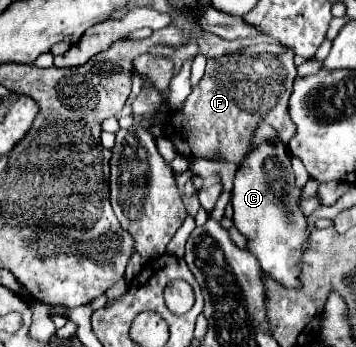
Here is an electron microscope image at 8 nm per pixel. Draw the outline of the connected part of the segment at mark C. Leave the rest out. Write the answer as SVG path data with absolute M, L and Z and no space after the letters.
M261 123L255 133L253 151L241 161L233 185L233 223L247 239L247 251L255 255L265 275L279 281L287 289L299 287L301 257L309 247L307 217L301 211L303 187L295 185L291 155L279 143L275 131Z

